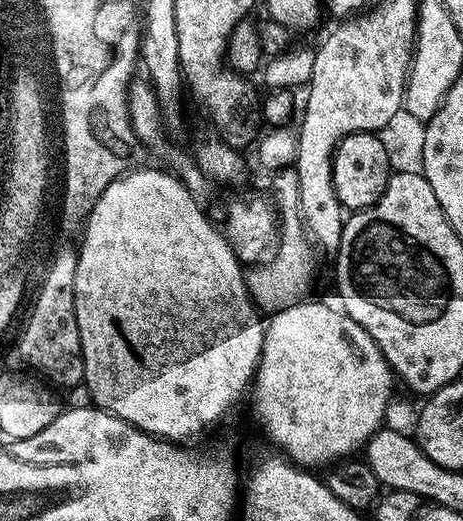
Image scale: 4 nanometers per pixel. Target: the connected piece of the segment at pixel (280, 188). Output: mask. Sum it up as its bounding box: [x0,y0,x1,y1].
[245,167,316,314]

